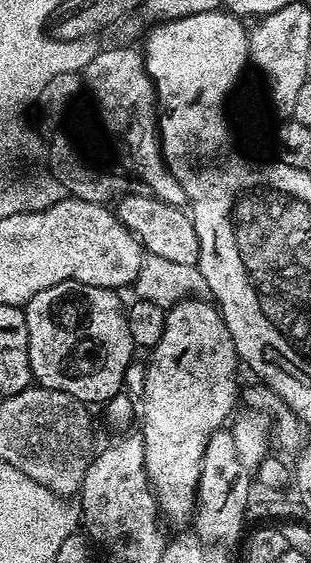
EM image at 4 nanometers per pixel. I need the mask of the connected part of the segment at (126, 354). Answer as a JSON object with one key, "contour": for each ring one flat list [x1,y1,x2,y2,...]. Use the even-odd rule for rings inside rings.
{"contour":[[61,281,26,302,28,359,34,381,41,388,72,395,78,401,106,403,123,392,122,380,136,346,130,334,127,310,113,289]]}

